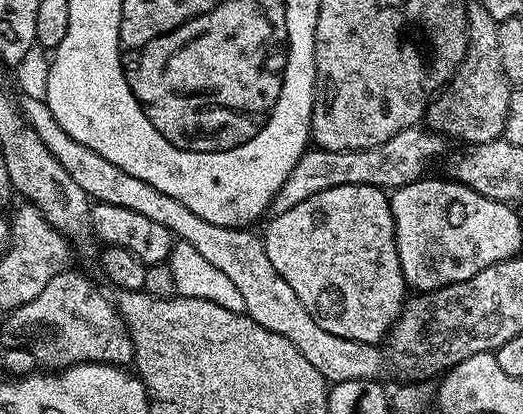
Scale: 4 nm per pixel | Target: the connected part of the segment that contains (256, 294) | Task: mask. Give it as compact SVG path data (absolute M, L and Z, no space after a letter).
M23 97L20 109L25 115L26 121L44 142L44 146L48 148L52 156L60 161L60 164L65 166L65 171L72 176L72 180L76 181L76 184L80 185L80 188L85 190L93 201L116 204L117 207L126 207L134 212L140 212L141 215L147 216L148 220L153 220L156 224L163 224L164 228L168 228L179 241L192 244L196 248L196 252L200 252L200 256L204 256L204 260L208 260L208 264L220 268L224 272L224 276L228 276L228 280L232 280L232 284L236 284L240 296L244 296L244 313L252 320L256 320L256 324L268 328L268 332L276 332L280 336L292 340L292 344L296 344L296 348L300 348L300 352L312 363L312 368L316 368L316 372L320 372L320 376L324 376L327 383L333 384L344 380L360 380L361 378L374 380L379 377L378 373L381 372L382 365L387 365L388 362L383 351L381 354L378 351L379 347L373 342L348 340L344 336L334 336L332 332L326 332L324 328L320 328L320 324L310 315L308 308L304 308L304 304L300 304L300 296L296 296L296 292L292 292L292 288L288 288L288 280L284 280L284 276L280 276L280 272L276 272L276 268L272 268L272 260L268 260L265 241L259 235L257 238L251 229L209 224L192 209L185 208L184 204L172 199L172 196L160 192L157 186L145 184L140 177L130 176L124 169L116 167L110 160L106 160L99 153L86 148L68 135L64 128L58 124L54 113L43 99Z

